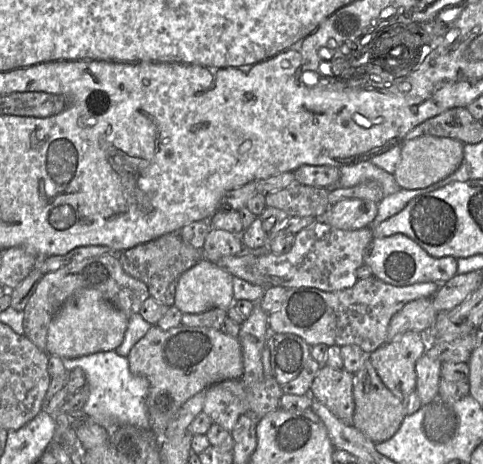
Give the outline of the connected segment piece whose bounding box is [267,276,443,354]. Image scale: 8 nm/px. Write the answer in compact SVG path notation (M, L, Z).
M372 276L358 279L352 287L339 291L325 292L308 287L287 289L279 308L268 315L268 328L270 333L297 335L310 346L357 345L365 354L370 354L386 343L392 317L413 300L433 297L440 284L443 283L394 286Z

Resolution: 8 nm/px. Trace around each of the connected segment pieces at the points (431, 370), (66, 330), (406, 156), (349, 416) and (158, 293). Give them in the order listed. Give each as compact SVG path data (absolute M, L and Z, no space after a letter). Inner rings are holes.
M426 352L416 361L416 392L421 404L427 404L439 394L439 382L441 379L441 364Z
M83 288L75 292L54 315L48 328L46 352L63 359L113 351L122 343L127 326L127 315L109 302L99 290Z
M425 135L401 145L400 161L393 175L402 189L426 188L437 183L455 172L463 161L464 144L455 139Z
M321 364L309 394L346 425L352 425L355 403L354 374Z
M177 232L117 252L116 255L127 274L144 283L152 298L169 307L174 304L181 274L204 259L202 251L186 243Z

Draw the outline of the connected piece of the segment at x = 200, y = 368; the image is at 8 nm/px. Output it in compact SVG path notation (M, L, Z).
M152 325L131 348L127 359L130 371L146 377L149 382L146 410L150 429L158 437L163 435L174 414L187 400L211 385L241 378L244 371L238 338L207 327L180 325L162 330Z

